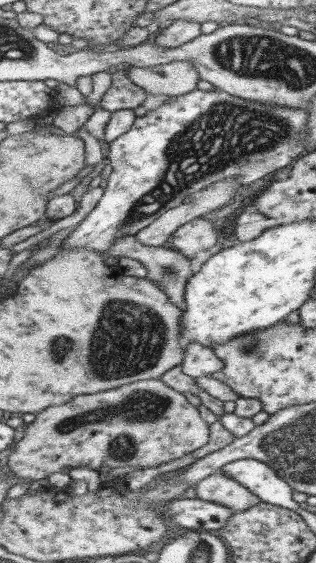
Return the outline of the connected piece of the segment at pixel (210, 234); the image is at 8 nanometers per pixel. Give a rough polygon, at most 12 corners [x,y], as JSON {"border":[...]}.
{"border":[[208,216],[173,234],[170,245],[187,257],[220,244]]}

